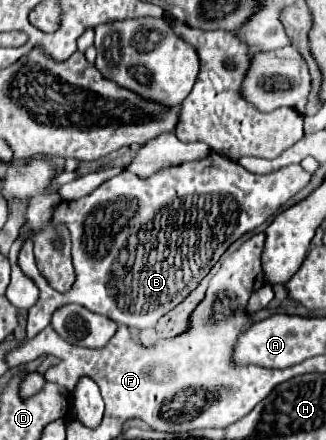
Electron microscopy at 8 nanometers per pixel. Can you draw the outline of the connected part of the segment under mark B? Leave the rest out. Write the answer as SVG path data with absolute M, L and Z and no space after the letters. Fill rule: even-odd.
M212 152L208 158L202 158L202 160L198 160L198 162L184 162L182 166L170 166L170 168L166 168L166 170L158 170L158 174L152 174L150 178L138 178L136 174L130 174L130 172L124 170L124 172L120 172L118 176L106 180L102 186L98 186L92 194L88 194L88 196L84 196L84 198L70 200L70 202L62 200L62 202L56 206L50 224L52 224L52 222L54 222L54 224L64 224L64 226L70 230L70 234L72 234L72 258L74 258L74 262L76 262L76 282L74 282L74 286L72 286L68 292L64 292L64 294L56 292L56 290L48 284L48 280L46 280L46 278L38 272L38 268L36 268L34 252L32 252L32 238L24 242L24 246L22 246L22 250L20 250L20 256L18 256L18 264L20 264L20 268L36 282L36 286L40 286L40 298L38 298L38 302L28 310L28 326L26 326L28 338L34 338L42 328L46 328L46 326L50 324L50 318L52 318L54 310L58 310L60 306L70 304L70 302L80 304L80 306L84 306L84 308L88 308L88 310L92 310L92 312L98 312L98 314L102 314L102 316L108 316L108 318L114 320L116 324L134 326L134 328L150 328L150 326L154 326L154 324L158 322L158 318L162 318L162 314L168 314L174 306L178 306L178 304L200 284L200 280L212 270L212 266L220 260L220 256L226 252L226 248L228 248L234 240L238 240L242 234L246 234L246 232L258 228L260 224L264 224L284 202L288 202L294 194L298 194L308 182L310 182L310 174L308 174L306 170L302 170L300 164L290 164L290 166L284 166L284 168L272 172L272 174L264 174L264 176L262 176L262 174L252 174L252 172L248 172L246 168L242 168L238 162L232 162L232 160L228 160L228 158L218 156L218 154Z

